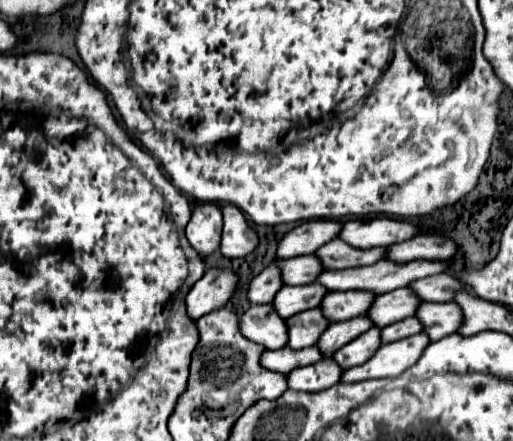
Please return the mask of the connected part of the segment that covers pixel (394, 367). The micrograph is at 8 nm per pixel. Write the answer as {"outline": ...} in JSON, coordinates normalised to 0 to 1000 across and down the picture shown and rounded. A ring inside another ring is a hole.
{"outline":[[[830,755],[799,760],[791,769],[745,782],[725,814],[713,823],[674,837],[667,850],[667,864],[690,868],[710,859],[737,859],[737,855],[776,855],[795,832],[803,832],[815,810],[827,800],[827,787],[838,778]]]}

